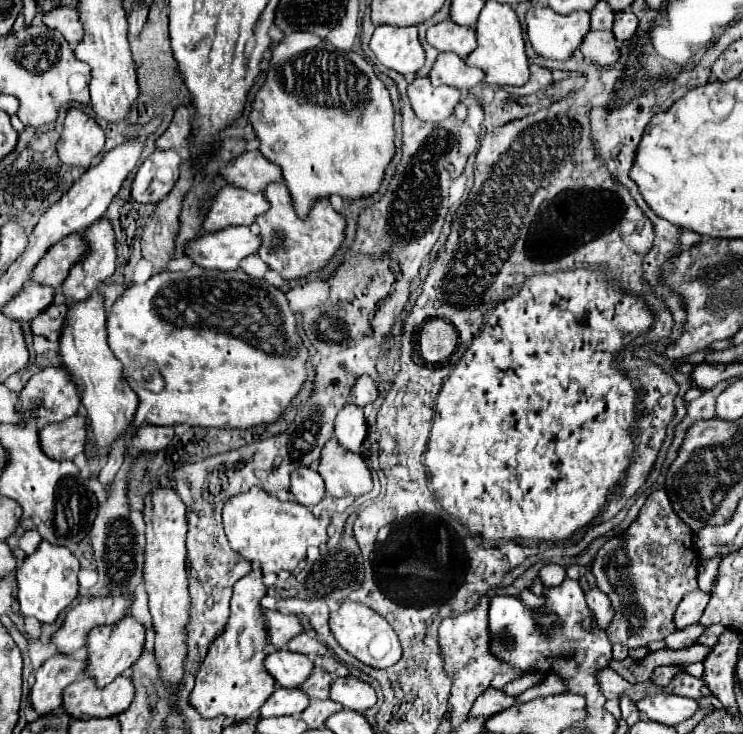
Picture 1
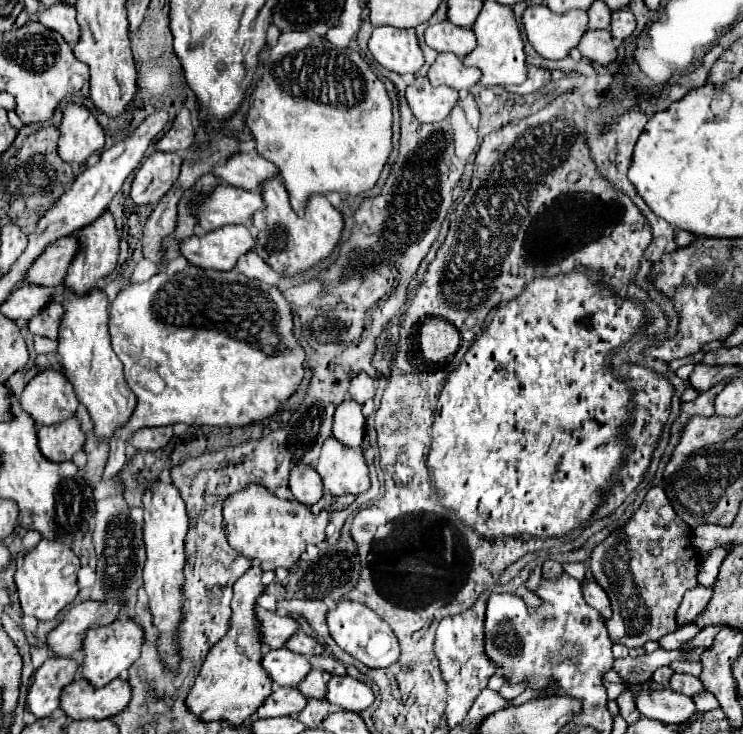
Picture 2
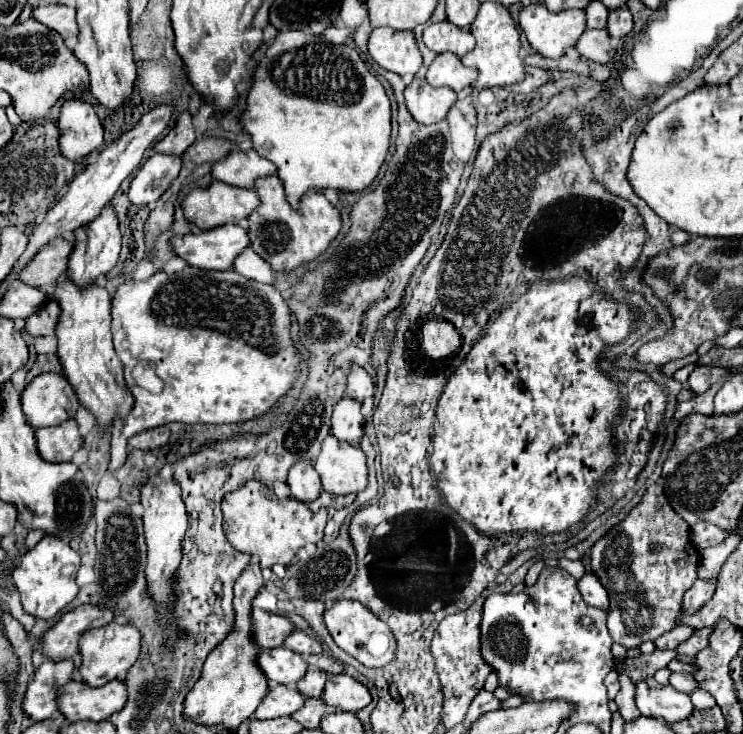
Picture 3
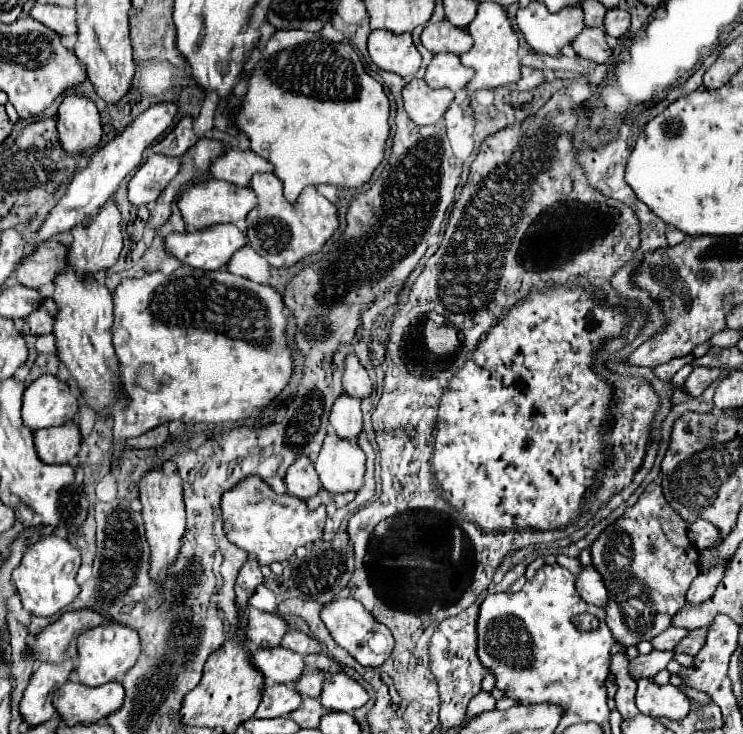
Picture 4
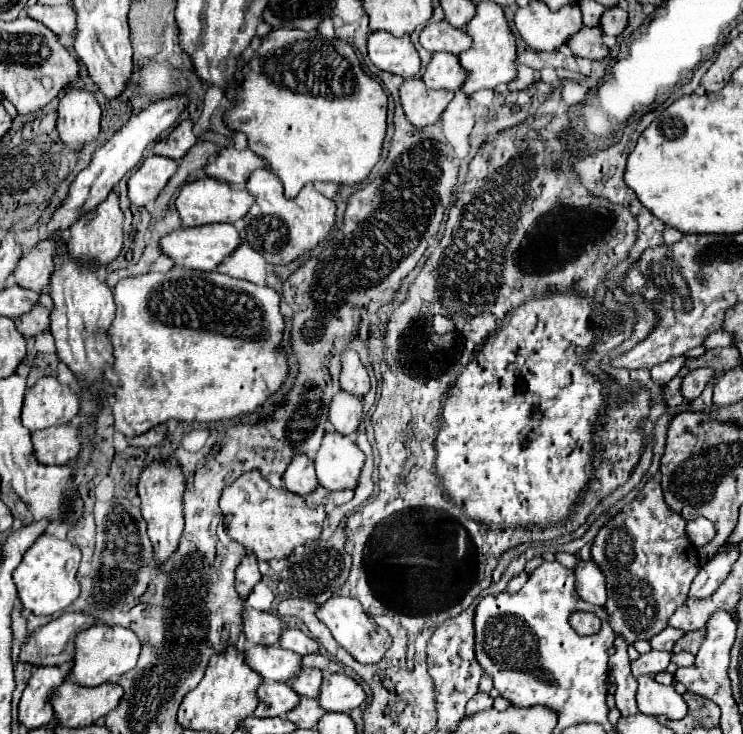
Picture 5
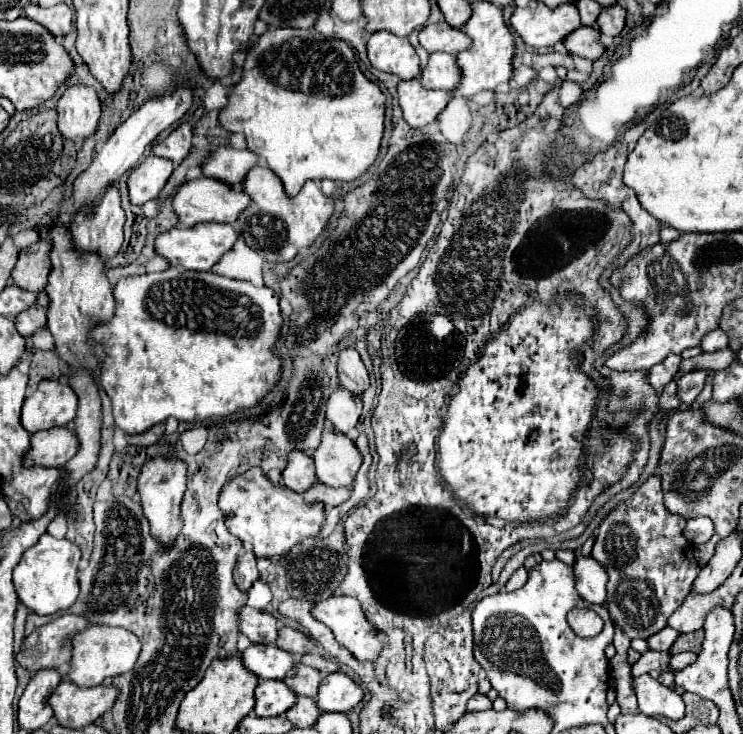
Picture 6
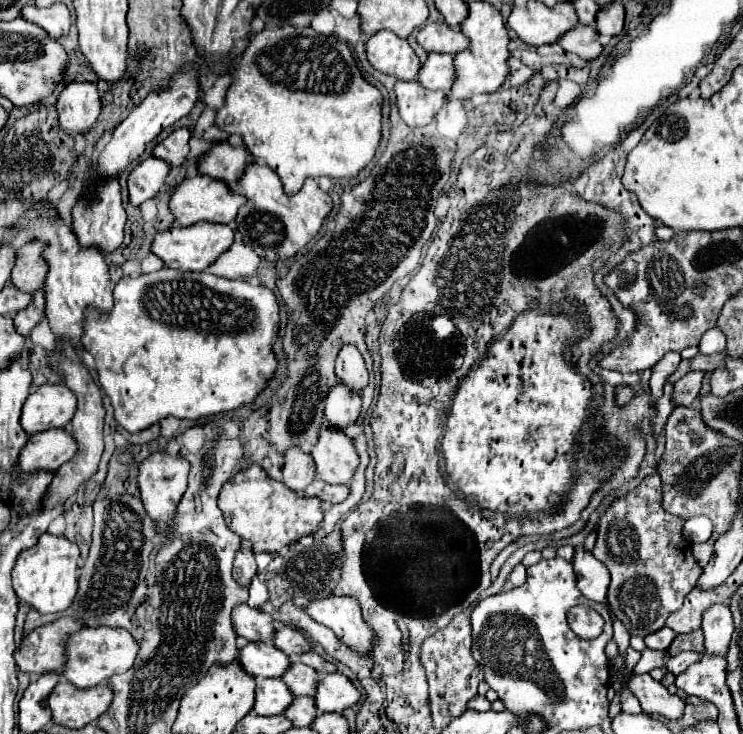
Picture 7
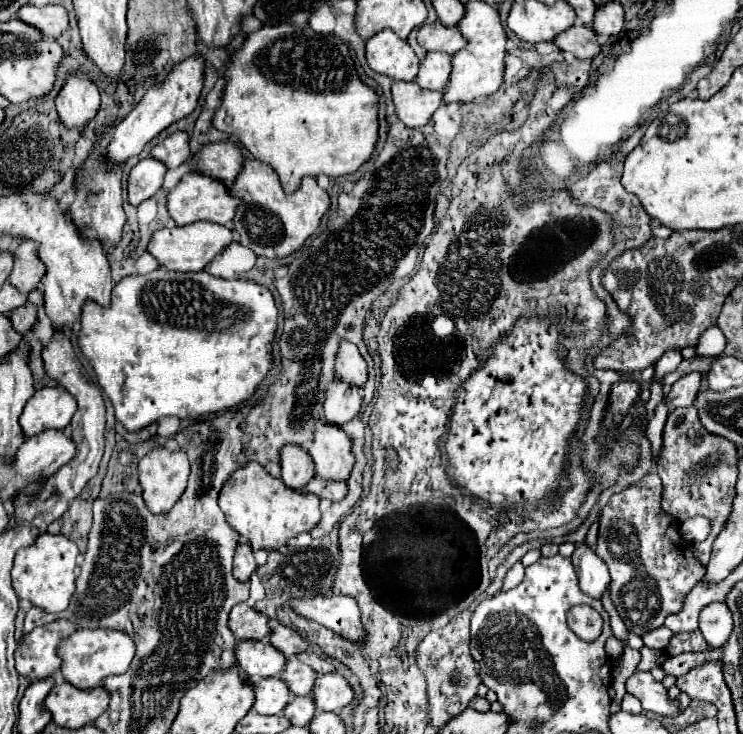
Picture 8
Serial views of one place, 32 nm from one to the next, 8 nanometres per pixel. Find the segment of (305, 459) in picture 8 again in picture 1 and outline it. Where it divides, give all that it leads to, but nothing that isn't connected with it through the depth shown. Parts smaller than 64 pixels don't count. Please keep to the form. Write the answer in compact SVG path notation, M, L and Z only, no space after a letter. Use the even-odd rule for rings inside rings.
M300 466L290 474L290 492L296 502L312 508L324 498L324 482L312 468Z

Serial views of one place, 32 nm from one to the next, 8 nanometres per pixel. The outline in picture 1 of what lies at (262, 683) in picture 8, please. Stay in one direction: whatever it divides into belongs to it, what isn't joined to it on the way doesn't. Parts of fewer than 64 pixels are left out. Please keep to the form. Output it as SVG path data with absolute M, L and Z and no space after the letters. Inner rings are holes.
M276 688L260 708L260 718L298 716L308 706L308 696L300 688Z

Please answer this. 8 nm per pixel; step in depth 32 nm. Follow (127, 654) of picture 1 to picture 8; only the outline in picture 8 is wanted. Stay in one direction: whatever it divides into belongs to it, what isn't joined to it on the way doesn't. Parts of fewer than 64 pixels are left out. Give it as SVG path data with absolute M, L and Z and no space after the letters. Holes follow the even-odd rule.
M76 630L66 640L58 644L58 656L62 658L62 676L76 688L96 688L104 678L112 674L122 674L128 670L134 658L134 642L116 630Z

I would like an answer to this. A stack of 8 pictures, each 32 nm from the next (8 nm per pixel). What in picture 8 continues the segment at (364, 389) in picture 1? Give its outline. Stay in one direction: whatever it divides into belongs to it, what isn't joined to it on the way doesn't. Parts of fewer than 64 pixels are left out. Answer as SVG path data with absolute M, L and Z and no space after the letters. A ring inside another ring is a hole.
M348 340L340 342L336 352L336 374L346 382L352 382L352 386L364 386L368 372L366 372L366 362L358 352L356 344Z

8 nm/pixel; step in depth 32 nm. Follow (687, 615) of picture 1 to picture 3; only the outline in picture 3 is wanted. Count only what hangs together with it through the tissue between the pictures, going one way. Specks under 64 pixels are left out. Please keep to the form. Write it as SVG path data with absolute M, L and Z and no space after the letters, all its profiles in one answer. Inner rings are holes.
M714 576L710 580L696 578L692 588L684 594L682 610L698 610L700 606L704 606L704 602L708 602L716 590L716 580L718 580L718 576Z

